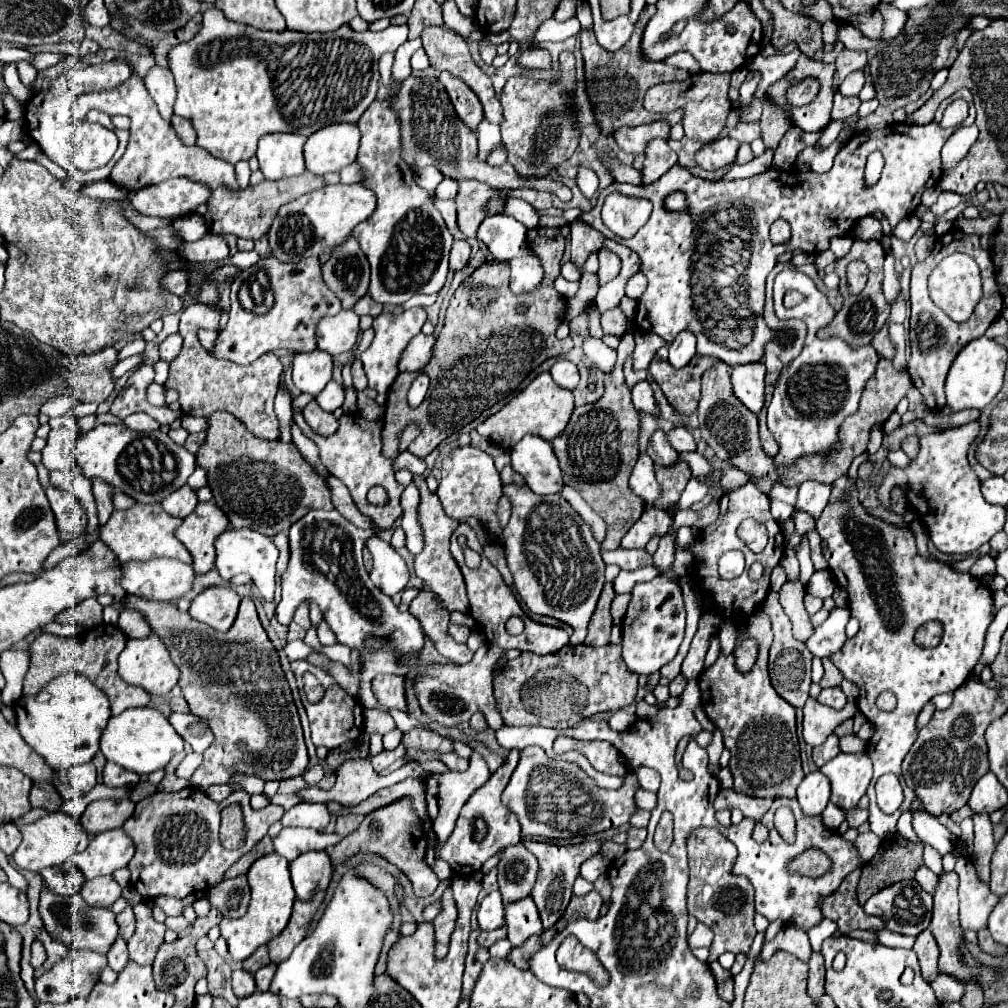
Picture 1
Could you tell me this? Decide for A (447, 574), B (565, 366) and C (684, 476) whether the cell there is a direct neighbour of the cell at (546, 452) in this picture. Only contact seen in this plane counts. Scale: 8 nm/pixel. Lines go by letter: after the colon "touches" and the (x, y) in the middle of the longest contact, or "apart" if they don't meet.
A: apart
B: apart
C: apart

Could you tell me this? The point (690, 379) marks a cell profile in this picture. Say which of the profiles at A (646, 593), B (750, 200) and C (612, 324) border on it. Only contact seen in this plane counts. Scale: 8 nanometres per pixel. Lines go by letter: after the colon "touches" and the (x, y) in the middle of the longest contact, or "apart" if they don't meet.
A: apart
B: touches (706, 355)
C: apart

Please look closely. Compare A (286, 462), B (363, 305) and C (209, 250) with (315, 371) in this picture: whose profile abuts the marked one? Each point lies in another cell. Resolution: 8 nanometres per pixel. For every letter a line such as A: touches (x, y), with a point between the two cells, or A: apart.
A: apart
B: apart
C: apart

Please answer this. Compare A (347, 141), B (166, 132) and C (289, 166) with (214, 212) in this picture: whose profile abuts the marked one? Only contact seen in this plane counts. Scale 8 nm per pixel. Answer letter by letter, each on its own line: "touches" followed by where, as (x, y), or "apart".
A: touches (313, 173)
B: touches (226, 185)
C: touches (285, 177)

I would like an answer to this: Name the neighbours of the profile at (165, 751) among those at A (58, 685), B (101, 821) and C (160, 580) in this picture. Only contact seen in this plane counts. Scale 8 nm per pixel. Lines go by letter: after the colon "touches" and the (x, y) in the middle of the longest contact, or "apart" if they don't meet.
A: touches (102, 732)
B: apart
C: apart

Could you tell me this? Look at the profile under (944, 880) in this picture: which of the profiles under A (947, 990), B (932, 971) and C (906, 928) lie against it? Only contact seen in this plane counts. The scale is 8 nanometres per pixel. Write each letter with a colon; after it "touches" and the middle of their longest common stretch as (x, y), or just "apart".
A: touches (953, 976)
B: touches (938, 947)
C: touches (932, 911)

